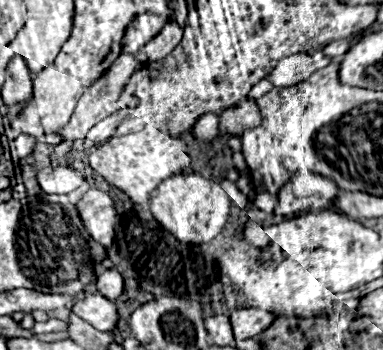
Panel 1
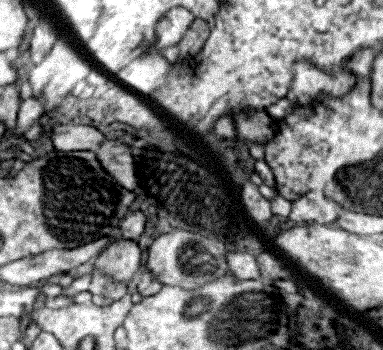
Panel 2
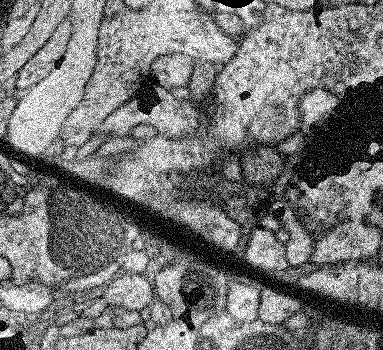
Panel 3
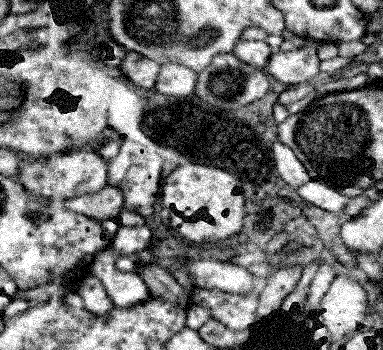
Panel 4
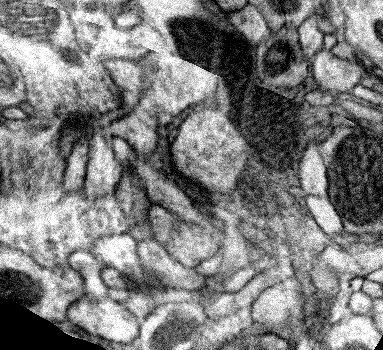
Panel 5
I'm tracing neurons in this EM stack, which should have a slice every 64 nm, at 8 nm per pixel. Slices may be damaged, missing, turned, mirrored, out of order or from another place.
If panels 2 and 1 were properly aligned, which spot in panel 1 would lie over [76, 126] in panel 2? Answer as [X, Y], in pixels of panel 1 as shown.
[64, 170]

